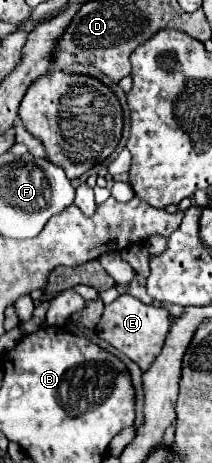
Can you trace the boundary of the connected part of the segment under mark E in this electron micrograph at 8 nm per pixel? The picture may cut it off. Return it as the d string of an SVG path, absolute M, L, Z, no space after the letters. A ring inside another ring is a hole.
M121 294L115 302L105 306L105 312L103 312L101 322L97 324L95 332L101 340L105 340L115 350L123 352L145 372L151 366L151 362L155 360L155 356L161 352L169 326L171 326L171 316L165 308L155 306L155 304L143 304L141 300L137 300L129 294Z

